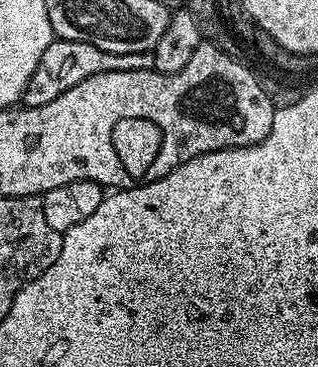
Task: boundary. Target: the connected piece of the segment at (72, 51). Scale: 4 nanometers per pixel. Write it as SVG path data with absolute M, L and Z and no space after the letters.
M57 38L50 41L47 52L39 60L35 72L31 72L31 80L27 80L27 88L21 93L21 102L25 106L42 106L51 104L51 100L63 96L67 88L75 88L75 84L87 80L87 76L95 76L99 72L131 72L132 70L153 69L152 53L116 54L103 52L95 48L95 44L83 44L79 40Z

